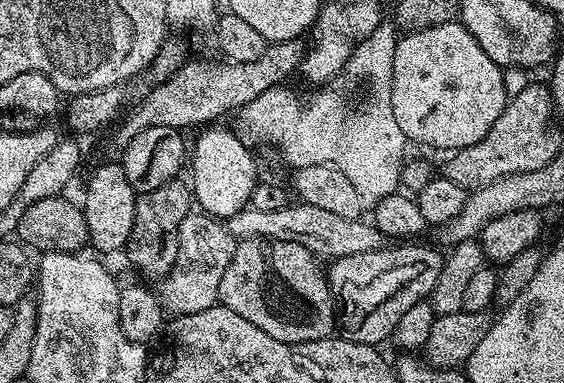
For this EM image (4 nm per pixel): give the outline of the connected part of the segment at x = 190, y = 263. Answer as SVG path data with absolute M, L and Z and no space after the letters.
M193 211L186 215L186 219L182 219L178 239L180 246L174 267L168 272L168 276L159 282L160 303L172 315L190 315L194 311L206 311L206 307L217 304L218 283L222 283L222 275L226 272L226 267L230 267L230 259L238 244L237 238L230 235L227 226L221 220L210 217L203 211Z

